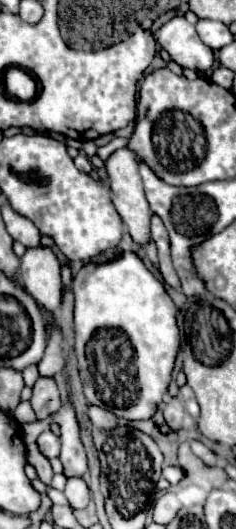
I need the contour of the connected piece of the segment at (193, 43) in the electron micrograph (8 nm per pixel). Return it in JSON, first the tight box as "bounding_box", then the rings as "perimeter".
{"bounding_box":[157,17,215,71],"perimeter":[[[173,17],[157,31],[159,45],[171,55],[171,59],[181,67],[191,67],[195,71],[211,69],[215,55],[199,39],[195,25],[185,17]]]}

